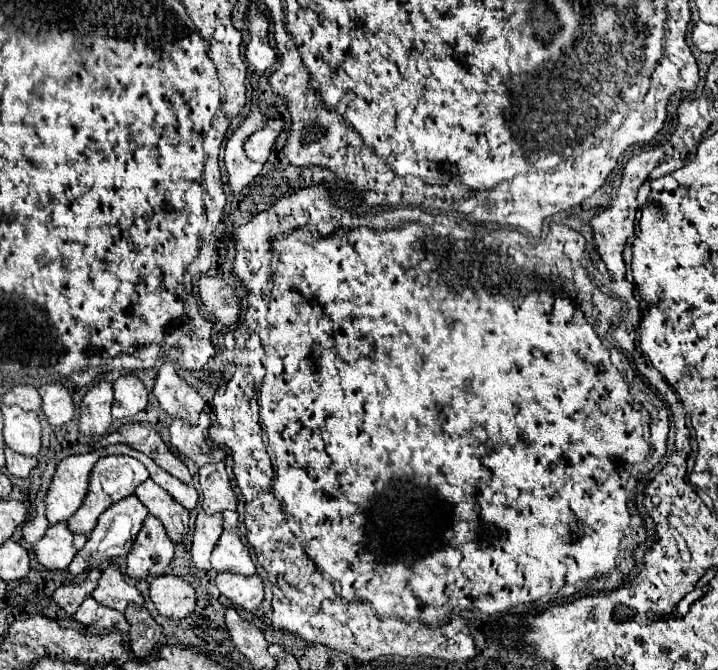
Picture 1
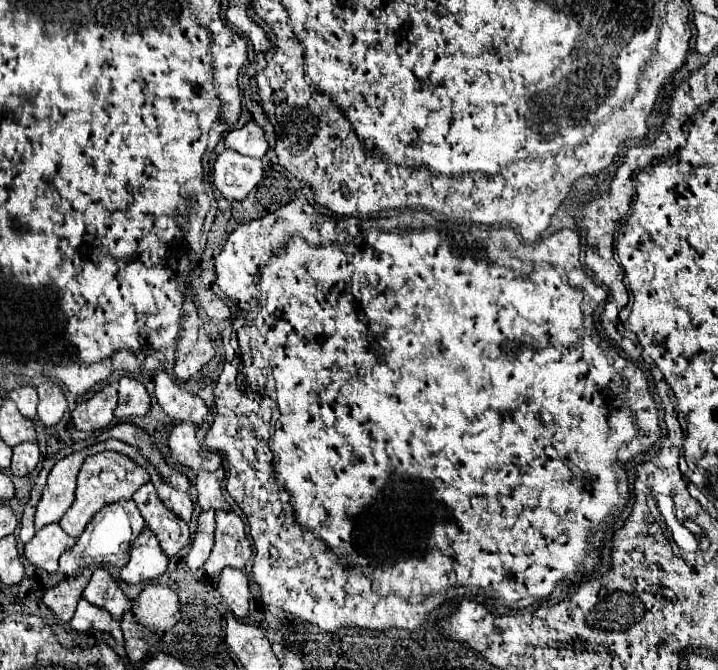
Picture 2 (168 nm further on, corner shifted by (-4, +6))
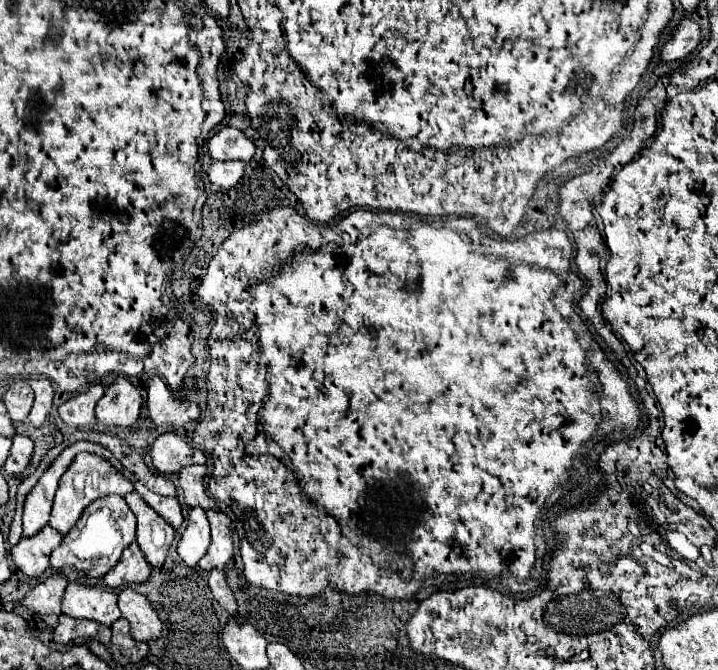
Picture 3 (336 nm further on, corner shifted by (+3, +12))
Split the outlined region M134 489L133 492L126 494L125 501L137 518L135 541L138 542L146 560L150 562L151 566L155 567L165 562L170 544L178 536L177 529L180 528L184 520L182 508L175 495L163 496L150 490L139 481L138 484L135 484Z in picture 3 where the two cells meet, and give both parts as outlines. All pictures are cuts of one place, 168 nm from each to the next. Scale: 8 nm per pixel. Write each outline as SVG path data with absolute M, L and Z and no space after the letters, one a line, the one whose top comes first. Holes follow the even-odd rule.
M139 481L138 484L135 484L134 489L136 489L136 492L141 494L142 499L144 499L153 510L158 512L164 520L167 520L173 528L180 528L183 524L184 516L180 502L175 495L163 496L162 494L150 490L150 488L144 486L144 484Z
M136 489L125 496L126 504L137 518L136 539L138 546L155 567L165 562L170 544L178 536L178 530L173 528L167 520L158 514L142 499Z

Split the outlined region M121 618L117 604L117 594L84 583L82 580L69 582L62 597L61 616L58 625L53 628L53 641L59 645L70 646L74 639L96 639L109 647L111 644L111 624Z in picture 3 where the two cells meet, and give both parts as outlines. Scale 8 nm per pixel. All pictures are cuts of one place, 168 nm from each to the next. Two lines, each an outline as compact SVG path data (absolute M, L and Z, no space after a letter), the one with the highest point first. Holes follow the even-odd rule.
M82 580L68 583L62 597L61 614L95 620L109 627L121 618L117 594Z
M61 614L58 625L53 628L53 641L68 647L71 641L77 638L85 640L94 638L109 647L112 638L111 627L99 624L95 620Z

